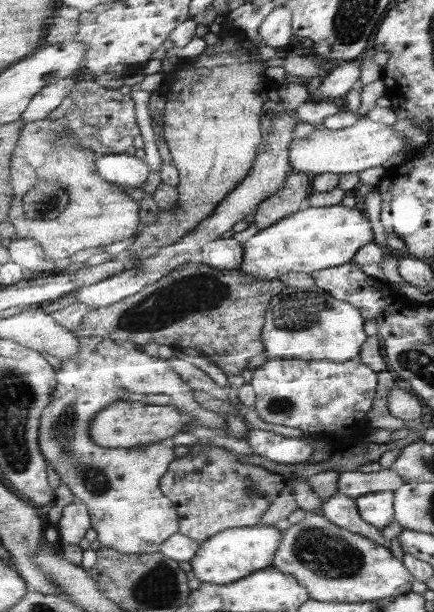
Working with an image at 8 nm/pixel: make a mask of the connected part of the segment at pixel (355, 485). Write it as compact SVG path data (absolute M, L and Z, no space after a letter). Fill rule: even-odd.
M392 468L382 469L376 472L364 473L364 471L342 472L338 481L340 493L354 499L372 493L394 491L405 485L402 478Z

